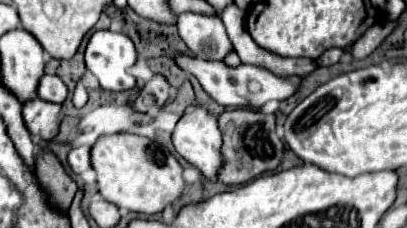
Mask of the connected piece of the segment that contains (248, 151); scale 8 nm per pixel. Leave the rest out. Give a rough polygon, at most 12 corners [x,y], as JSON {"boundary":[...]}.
{"boundary":[[246,108],[218,120],[224,166],[240,186],[278,168],[284,142],[274,114]]}

